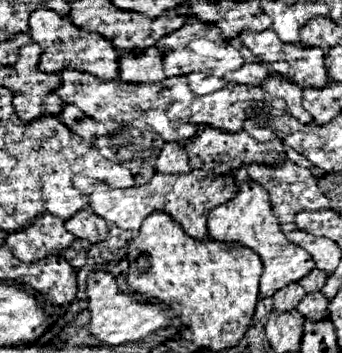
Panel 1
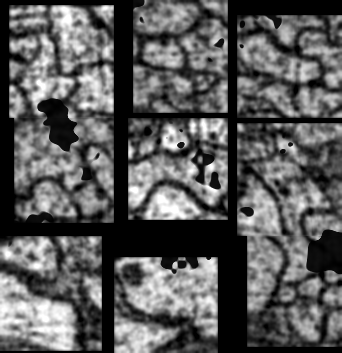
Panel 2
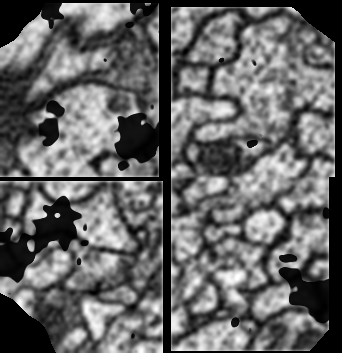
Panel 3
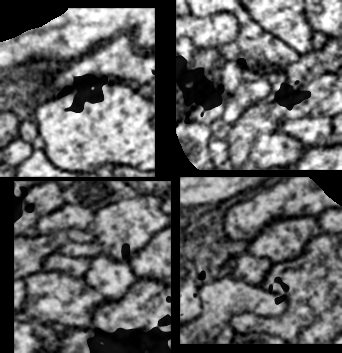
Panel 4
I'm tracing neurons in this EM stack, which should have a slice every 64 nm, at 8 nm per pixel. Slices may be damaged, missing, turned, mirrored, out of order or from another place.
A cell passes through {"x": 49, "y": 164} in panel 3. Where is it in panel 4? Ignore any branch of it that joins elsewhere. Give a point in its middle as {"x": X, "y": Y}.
{"x": 99, "y": 126}

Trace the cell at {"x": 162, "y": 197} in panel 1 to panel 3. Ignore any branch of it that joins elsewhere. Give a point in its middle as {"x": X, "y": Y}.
{"x": 130, "y": 186}

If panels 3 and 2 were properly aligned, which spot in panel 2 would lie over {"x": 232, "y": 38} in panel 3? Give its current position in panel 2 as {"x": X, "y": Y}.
{"x": 32, "y": 192}

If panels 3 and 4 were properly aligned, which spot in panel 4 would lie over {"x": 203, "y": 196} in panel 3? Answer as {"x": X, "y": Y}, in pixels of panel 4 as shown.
{"x": 57, "y": 225}

